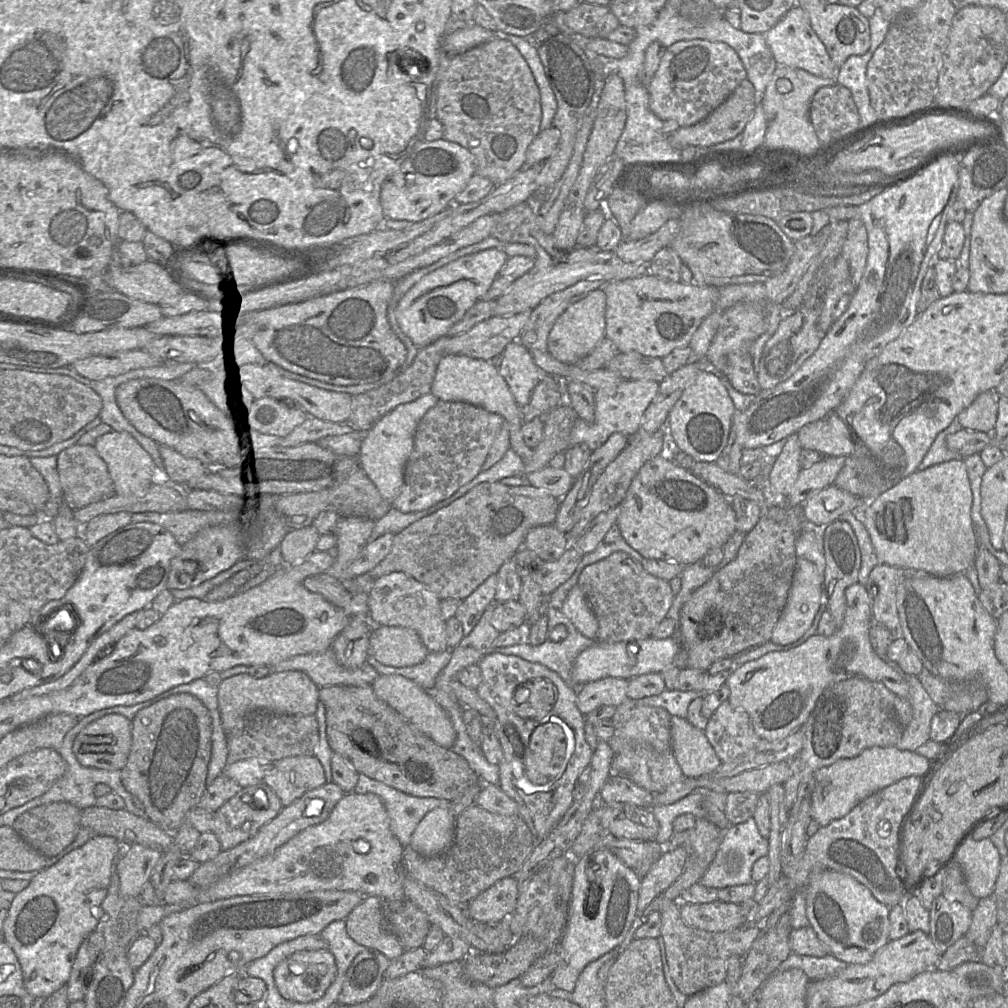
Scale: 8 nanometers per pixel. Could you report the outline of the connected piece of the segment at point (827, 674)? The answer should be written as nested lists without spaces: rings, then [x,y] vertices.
[[[854,583],[845,591],[846,610],[842,624],[831,636],[818,633],[799,646],[773,651],[735,666],[726,681],[730,688],[729,703],[745,711],[756,734],[768,741],[777,741],[799,729],[808,719],[823,691],[832,684],[853,677],[883,683],[897,696],[908,698],[906,674],[898,672],[873,650],[869,638],[871,595],[867,587]]]

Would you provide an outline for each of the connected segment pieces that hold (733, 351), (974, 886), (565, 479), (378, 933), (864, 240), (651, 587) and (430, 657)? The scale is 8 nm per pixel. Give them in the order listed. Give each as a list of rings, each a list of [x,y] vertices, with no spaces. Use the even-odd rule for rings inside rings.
[[[740,301],[722,314],[717,332],[708,348],[707,360],[711,365],[720,369],[740,393],[758,395],[762,391],[750,347],[764,331],[765,318],[762,310],[750,302]]]
[[[971,836],[961,846],[956,862],[960,865],[973,896],[982,899],[993,894],[1001,860],[999,851],[990,838],[977,841]]]
[[[549,465],[525,474],[524,477],[528,485],[546,490],[559,500],[568,493],[574,481],[564,468],[554,468]]]
[[[365,896],[345,923],[347,933],[355,942],[380,951],[390,960],[405,952],[398,938],[386,928],[384,901],[377,896]]]
[[[857,218],[848,220],[847,236],[840,255],[849,264],[850,278],[856,288],[864,274],[868,252],[868,234],[864,223]]]
[[[617,551],[607,558],[586,566],[577,584],[598,621],[596,641],[628,642],[651,636],[656,626],[667,617],[674,600],[669,581],[649,574],[629,554]]]
[[[452,649],[437,653],[428,653],[419,664],[407,667],[386,666],[378,662],[373,656],[367,654],[366,661],[380,675],[397,674],[404,676],[420,685],[423,689],[435,687],[436,678],[451,659]]]

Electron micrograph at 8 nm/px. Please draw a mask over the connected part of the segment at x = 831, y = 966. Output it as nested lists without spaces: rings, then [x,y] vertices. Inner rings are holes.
[[[792,953],[781,963],[776,971],[785,971],[799,968],[804,971],[811,981],[830,977],[847,967],[847,963],[828,954],[824,957],[799,955]]]

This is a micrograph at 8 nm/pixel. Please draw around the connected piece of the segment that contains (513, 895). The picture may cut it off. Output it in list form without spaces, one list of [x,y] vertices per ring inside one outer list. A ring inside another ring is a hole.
[[[515,876],[501,878],[465,905],[466,912],[471,919],[485,923],[510,919],[520,888]]]

